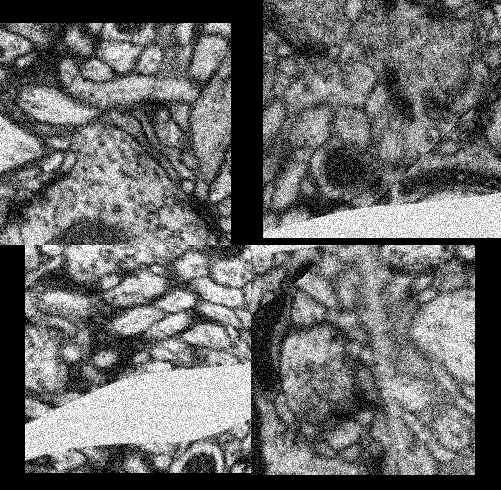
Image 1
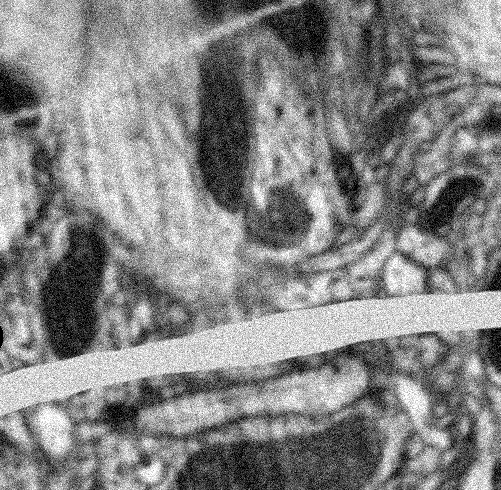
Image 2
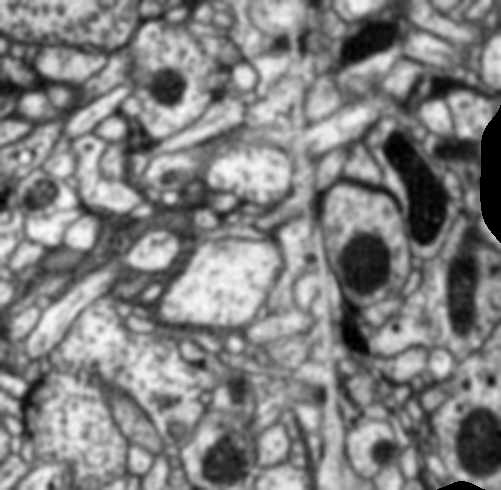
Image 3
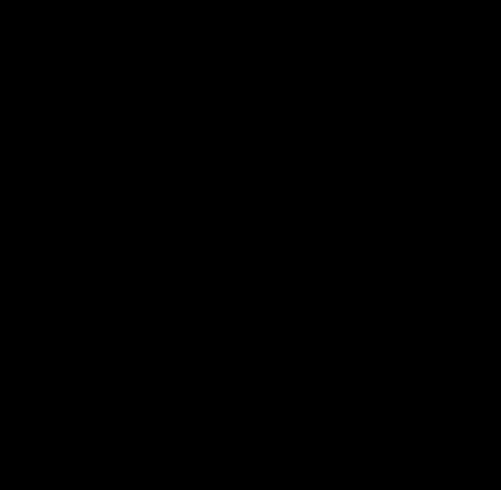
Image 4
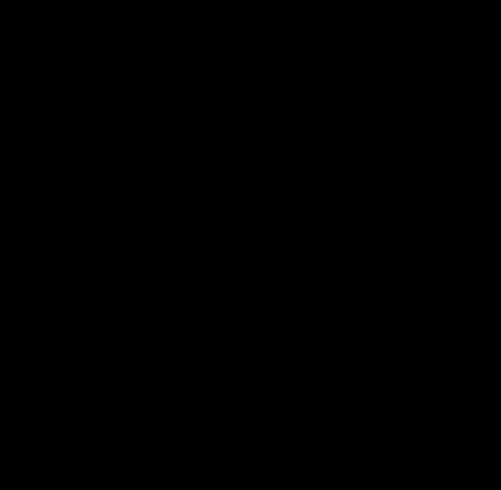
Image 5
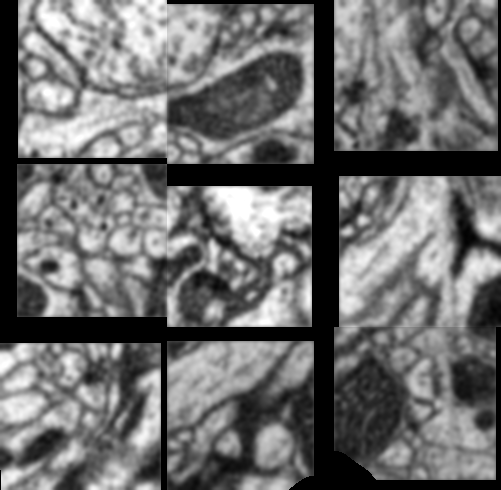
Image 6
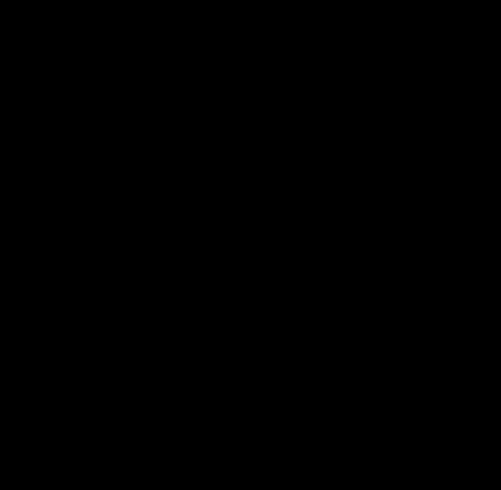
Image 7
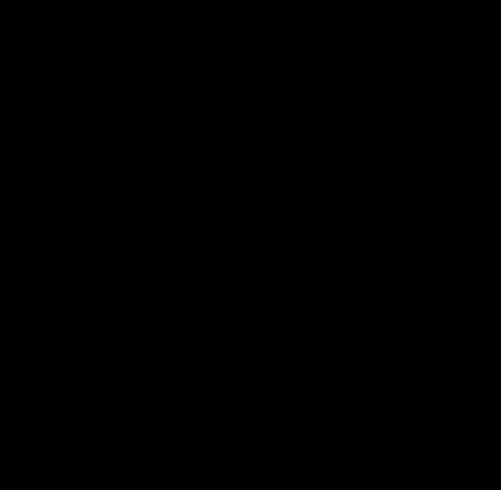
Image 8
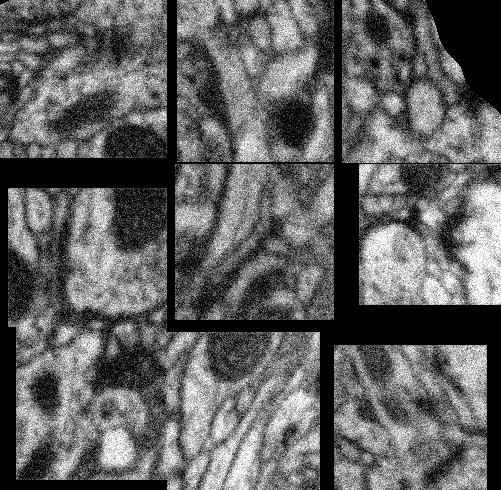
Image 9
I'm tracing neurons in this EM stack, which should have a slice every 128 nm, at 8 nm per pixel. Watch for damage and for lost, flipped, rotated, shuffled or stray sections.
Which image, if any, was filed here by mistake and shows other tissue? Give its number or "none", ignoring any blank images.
2

